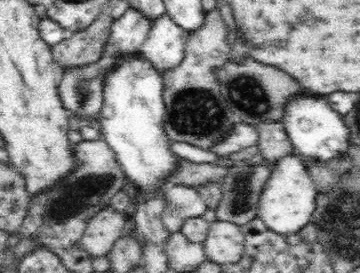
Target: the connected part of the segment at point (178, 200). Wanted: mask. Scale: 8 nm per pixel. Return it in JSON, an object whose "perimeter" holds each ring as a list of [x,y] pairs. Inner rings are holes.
{"perimeter":[[[168,185],[165,202],[163,222],[174,234],[181,231],[186,220],[201,217],[207,210],[207,203],[200,192],[184,185]]]}

